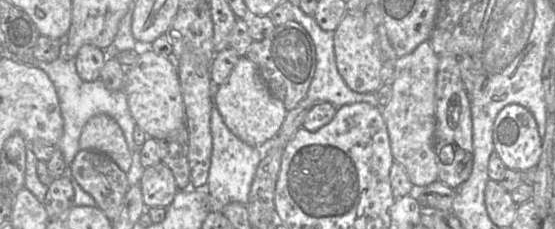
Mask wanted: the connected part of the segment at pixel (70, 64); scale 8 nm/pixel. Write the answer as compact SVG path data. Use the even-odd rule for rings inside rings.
M59 57L57 60L48 63L36 61L30 66L40 68L48 75L54 84L58 95L64 123L64 131L60 141L57 144L57 149L62 152L66 164L63 176L67 177L71 181L74 188L74 205L92 207L97 206L95 200L81 188L73 177L70 170L70 165L76 154L80 151L79 139L83 127L89 119L98 114L105 114L111 117L122 129L132 157L131 167L126 173L128 183L130 187L139 184L145 168L140 162L140 147L138 147L134 142L133 133L136 127L136 122L130 113L126 93L123 90L116 92L107 90L100 79L93 82L83 81L77 74L76 61L74 58Z

